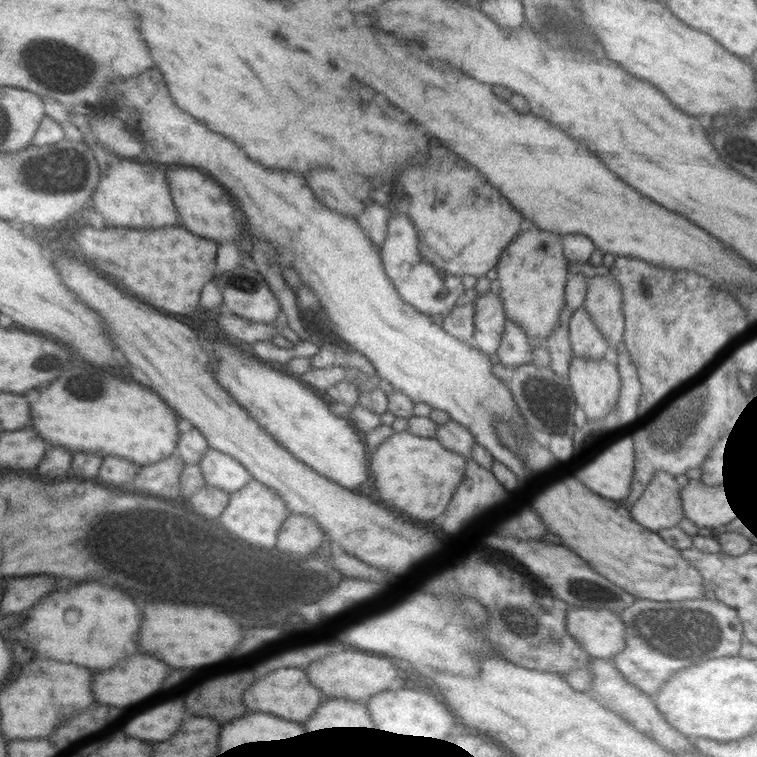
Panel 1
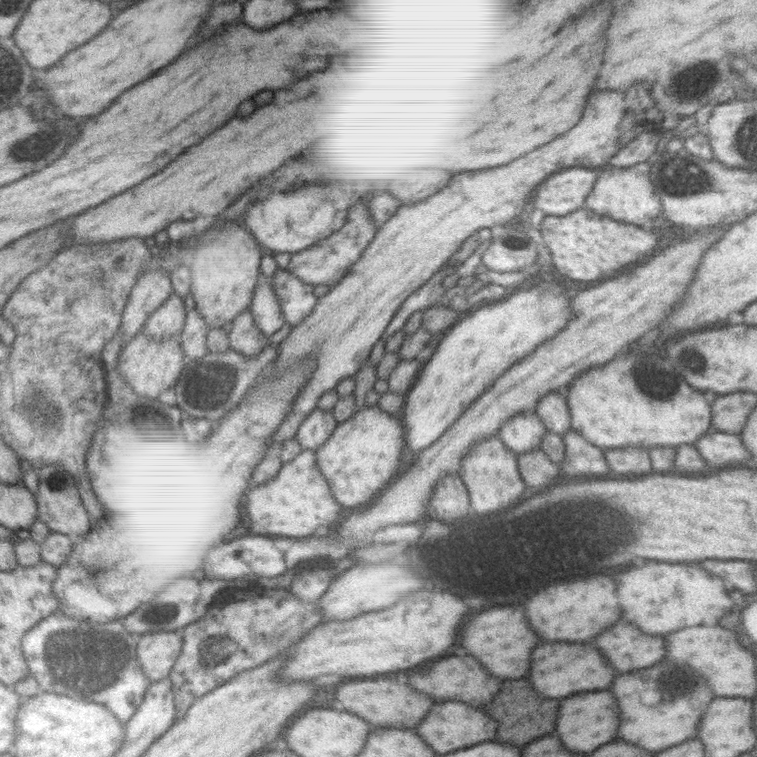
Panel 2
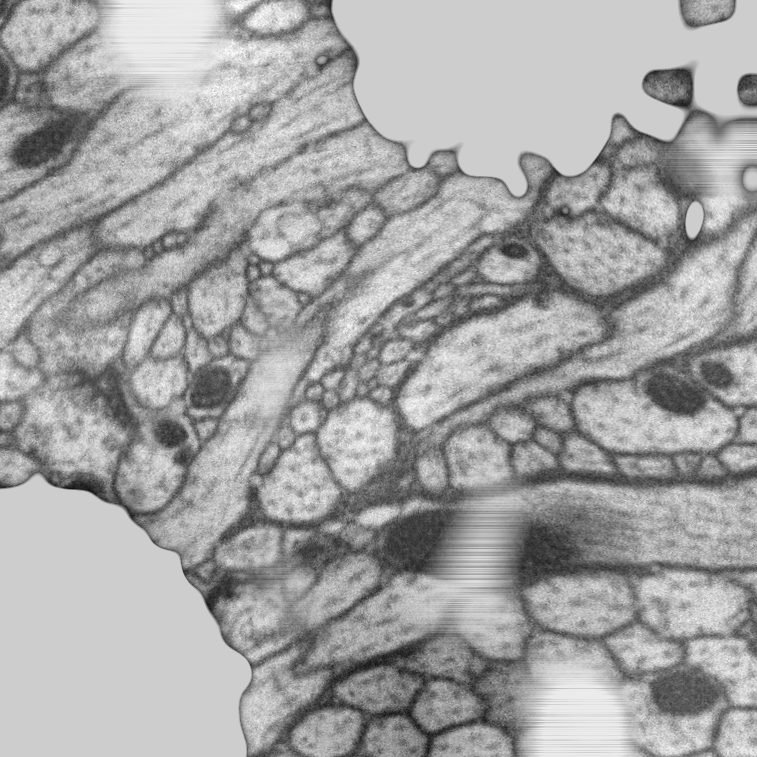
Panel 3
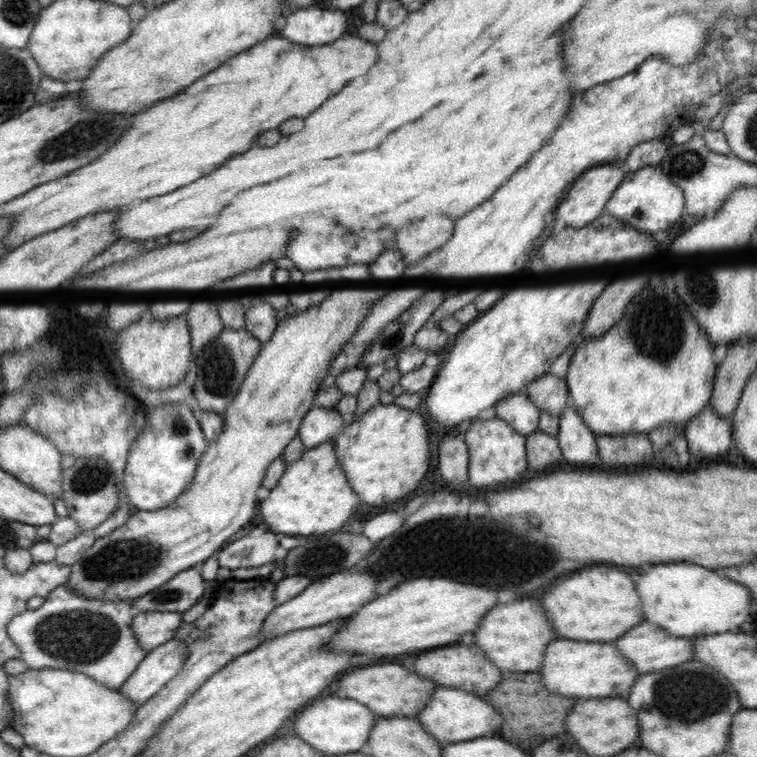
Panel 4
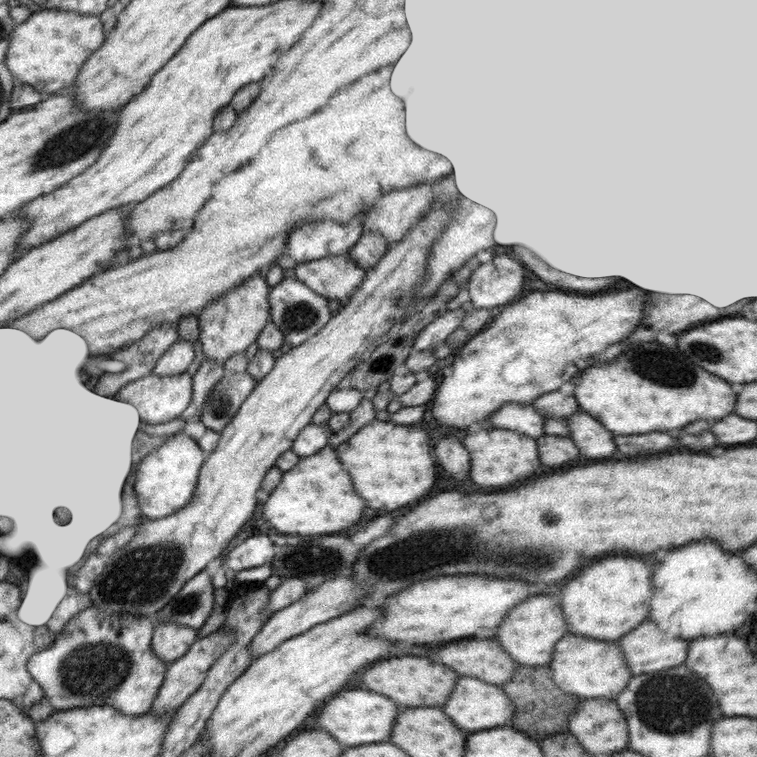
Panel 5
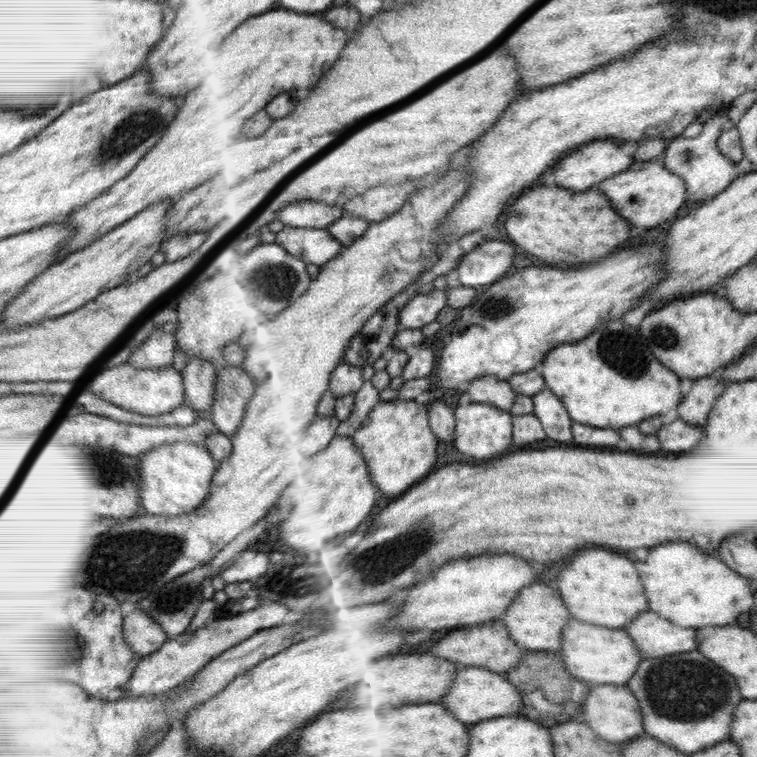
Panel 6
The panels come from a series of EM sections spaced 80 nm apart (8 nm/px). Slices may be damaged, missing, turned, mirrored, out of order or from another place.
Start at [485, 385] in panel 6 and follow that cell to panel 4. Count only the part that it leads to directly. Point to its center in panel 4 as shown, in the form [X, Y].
[519, 411]

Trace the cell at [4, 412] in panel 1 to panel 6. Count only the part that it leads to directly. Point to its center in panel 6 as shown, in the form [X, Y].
[694, 407]

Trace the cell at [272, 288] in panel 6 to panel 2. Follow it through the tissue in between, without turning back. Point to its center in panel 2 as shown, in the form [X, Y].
[297, 302]

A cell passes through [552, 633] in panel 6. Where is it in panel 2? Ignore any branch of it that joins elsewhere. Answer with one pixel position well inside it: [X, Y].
[501, 640]

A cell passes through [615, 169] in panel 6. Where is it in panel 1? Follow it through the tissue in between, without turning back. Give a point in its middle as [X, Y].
[203, 207]

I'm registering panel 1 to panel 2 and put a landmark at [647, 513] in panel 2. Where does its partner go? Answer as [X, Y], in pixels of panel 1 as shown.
[104, 524]

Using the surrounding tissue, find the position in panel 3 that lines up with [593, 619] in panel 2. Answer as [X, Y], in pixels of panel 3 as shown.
[593, 618]

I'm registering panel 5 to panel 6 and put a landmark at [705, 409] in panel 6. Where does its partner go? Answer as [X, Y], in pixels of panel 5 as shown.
[752, 406]

